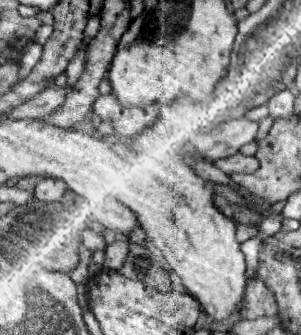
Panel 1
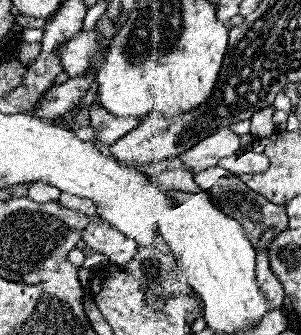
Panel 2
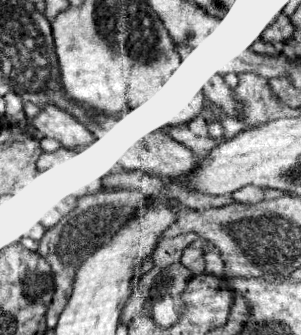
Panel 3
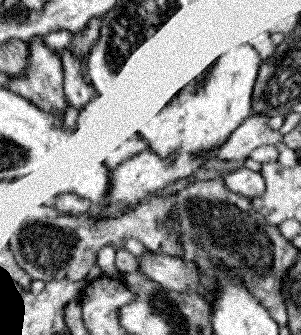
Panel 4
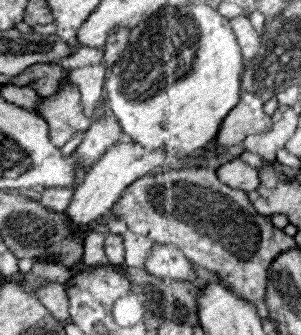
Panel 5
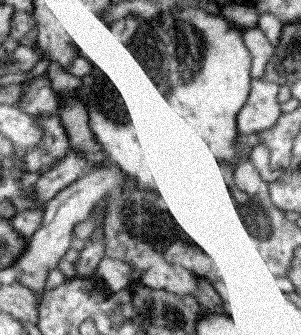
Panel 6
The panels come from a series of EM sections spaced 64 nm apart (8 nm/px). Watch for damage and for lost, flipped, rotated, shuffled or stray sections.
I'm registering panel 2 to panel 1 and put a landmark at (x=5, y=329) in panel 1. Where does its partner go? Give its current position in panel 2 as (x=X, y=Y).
(x=12, y=328)

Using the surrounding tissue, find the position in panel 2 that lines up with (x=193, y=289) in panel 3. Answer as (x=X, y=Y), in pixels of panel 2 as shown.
(x=123, y=279)

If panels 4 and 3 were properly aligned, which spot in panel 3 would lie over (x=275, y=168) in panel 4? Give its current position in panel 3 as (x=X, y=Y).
(x=23, y=151)

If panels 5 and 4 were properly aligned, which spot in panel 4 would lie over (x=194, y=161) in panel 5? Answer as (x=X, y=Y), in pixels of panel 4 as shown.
(x=206, y=173)

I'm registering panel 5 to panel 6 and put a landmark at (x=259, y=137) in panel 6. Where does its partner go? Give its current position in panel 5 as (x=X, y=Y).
(x=249, y=141)

